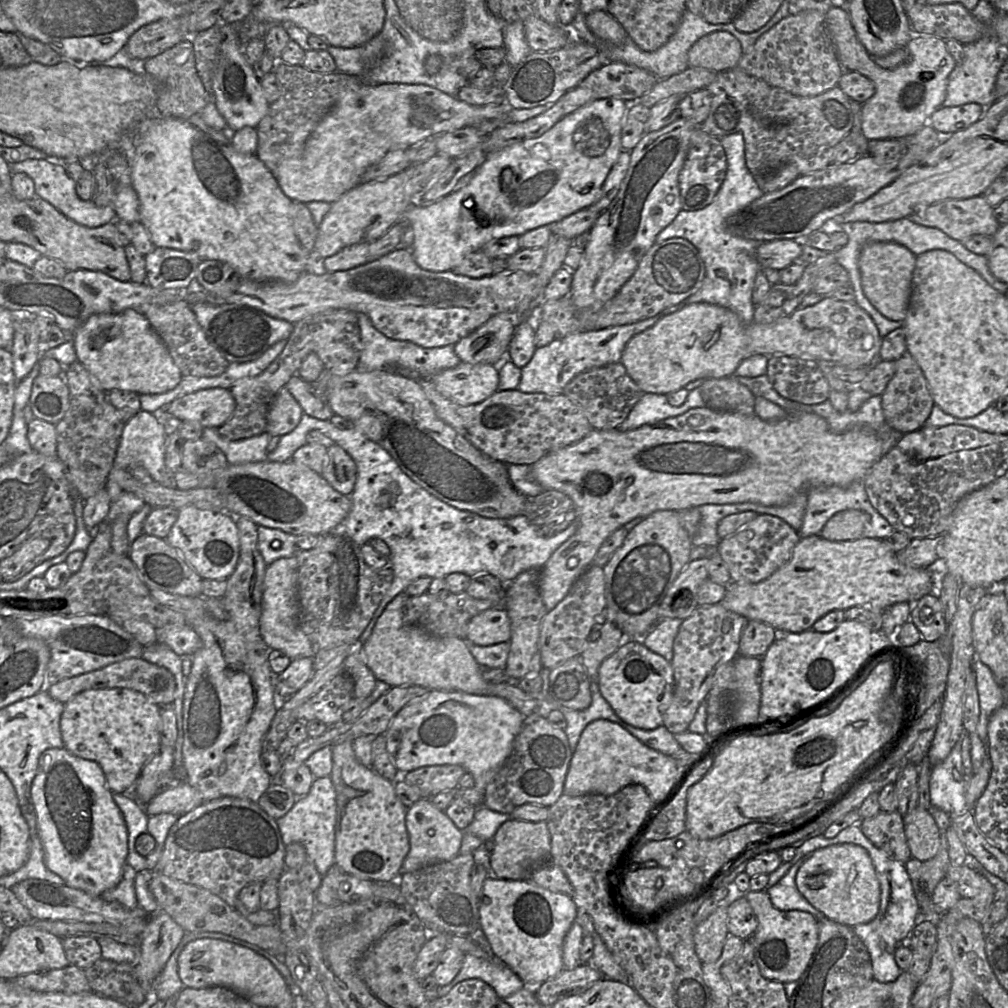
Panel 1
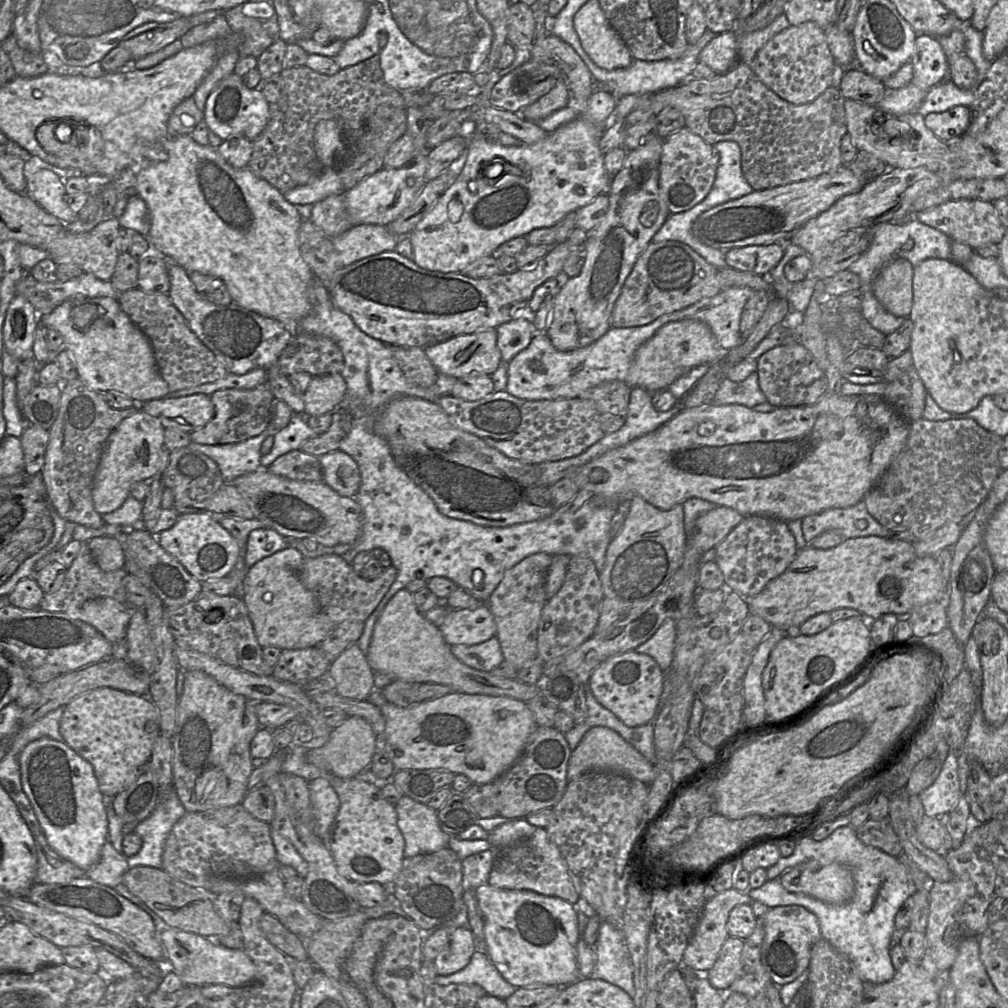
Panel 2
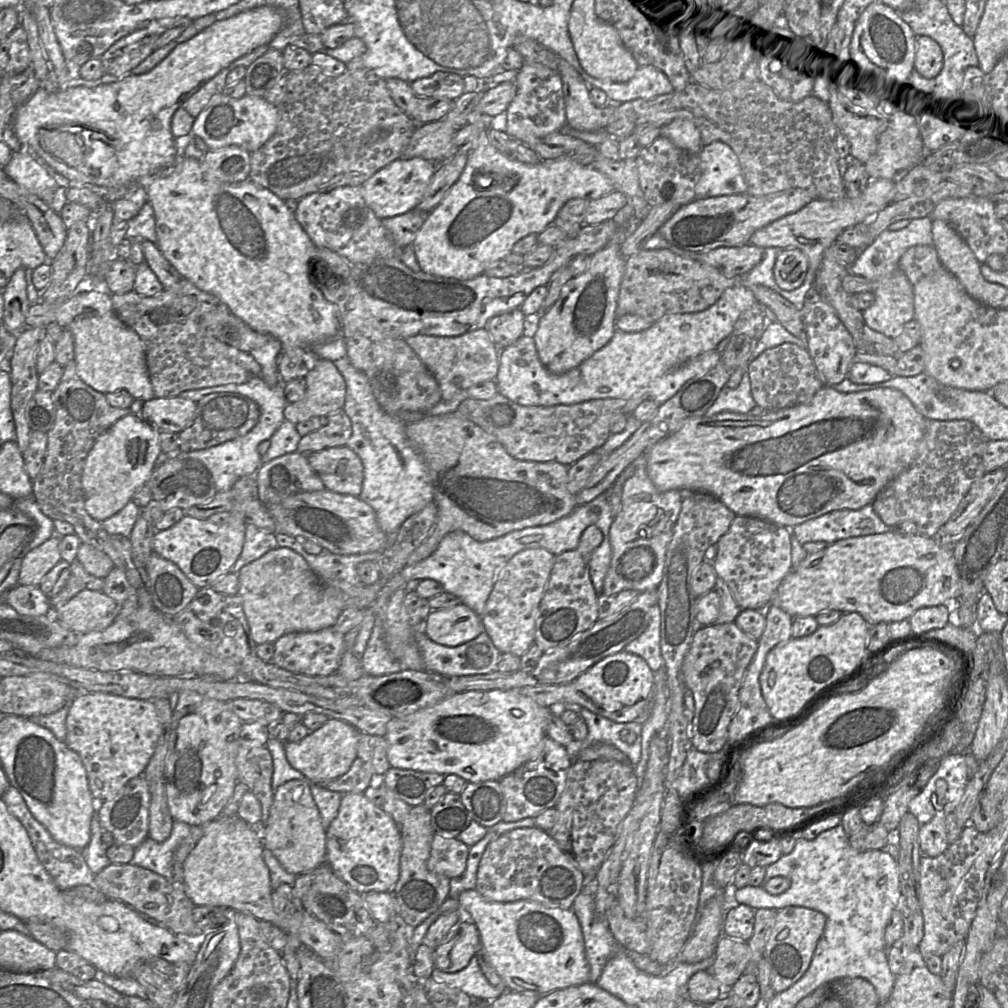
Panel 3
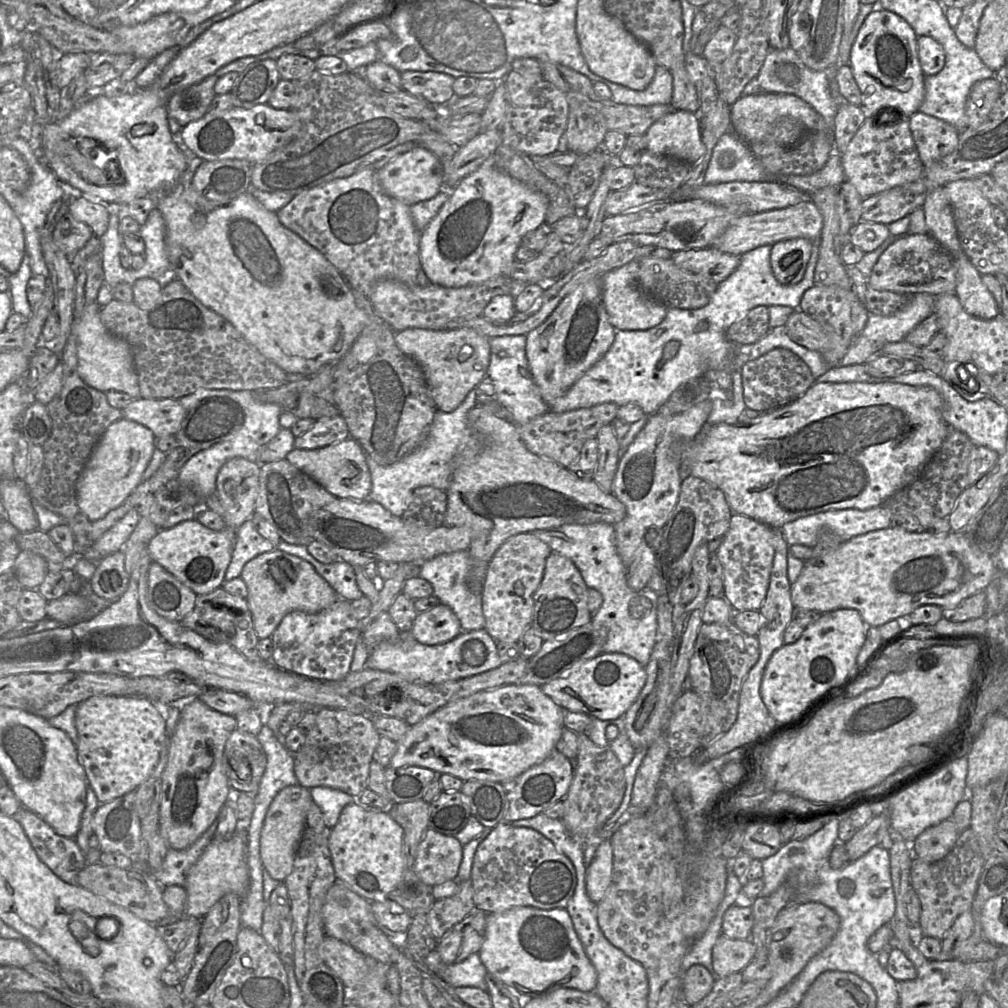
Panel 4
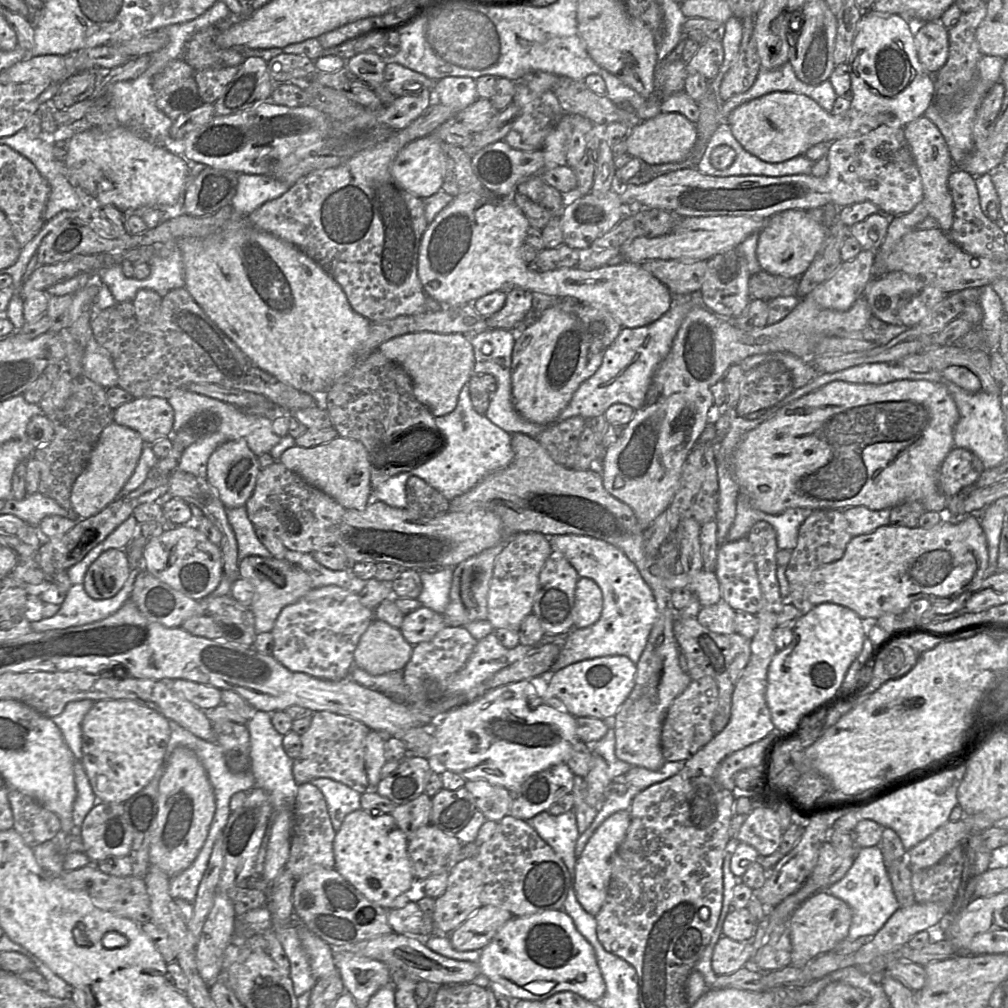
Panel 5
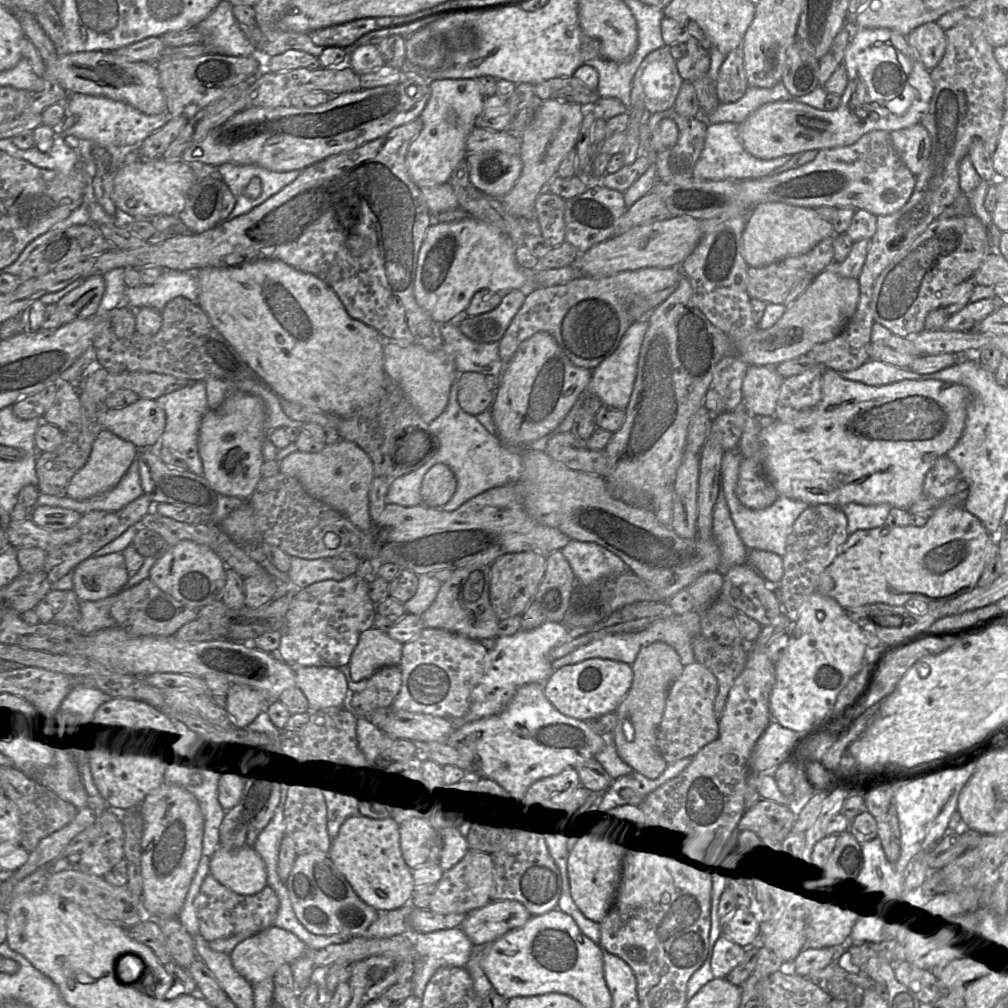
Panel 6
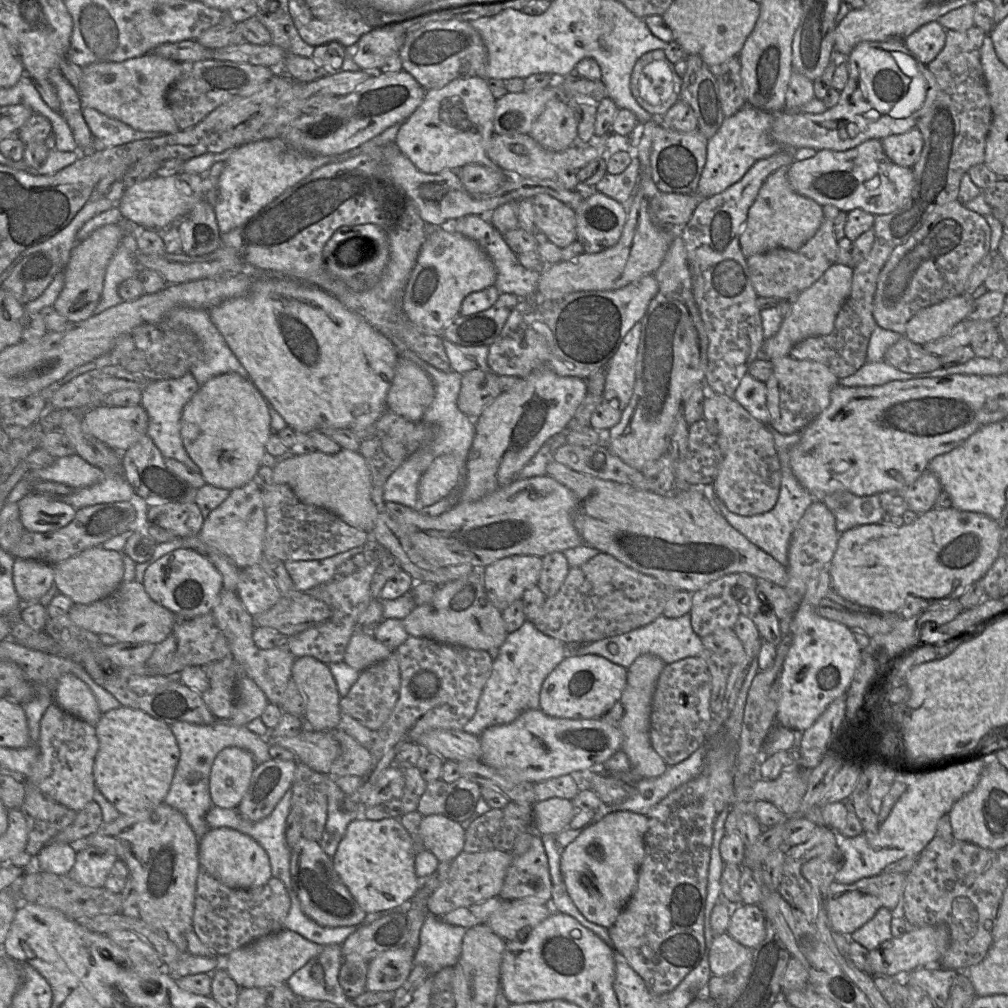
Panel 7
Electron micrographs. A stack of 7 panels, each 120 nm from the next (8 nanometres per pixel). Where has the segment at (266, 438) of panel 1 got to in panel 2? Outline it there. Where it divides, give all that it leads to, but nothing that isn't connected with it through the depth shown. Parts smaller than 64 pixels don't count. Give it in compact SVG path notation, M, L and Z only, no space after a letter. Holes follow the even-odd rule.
M269 423L261 434L240 443L207 445L191 442L189 447L214 460L221 471L224 484L229 484L235 478L261 468L261 445L274 432Z

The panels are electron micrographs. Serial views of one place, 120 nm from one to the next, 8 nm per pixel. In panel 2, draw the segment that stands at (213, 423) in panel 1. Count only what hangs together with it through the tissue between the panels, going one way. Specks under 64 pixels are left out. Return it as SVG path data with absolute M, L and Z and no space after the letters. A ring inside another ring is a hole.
M203 393L149 400L140 410L158 419L165 429L188 433L204 427L215 415L210 395Z

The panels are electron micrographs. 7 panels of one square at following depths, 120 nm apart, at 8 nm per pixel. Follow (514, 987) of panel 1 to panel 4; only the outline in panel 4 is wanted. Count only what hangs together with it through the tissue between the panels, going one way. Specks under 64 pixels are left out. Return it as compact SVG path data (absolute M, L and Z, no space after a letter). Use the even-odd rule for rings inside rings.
M435 949L427 956L424 965L431 974L440 977L451 987L476 987L488 992L485 980L487 970L479 952L469 955L460 963L445 964Z

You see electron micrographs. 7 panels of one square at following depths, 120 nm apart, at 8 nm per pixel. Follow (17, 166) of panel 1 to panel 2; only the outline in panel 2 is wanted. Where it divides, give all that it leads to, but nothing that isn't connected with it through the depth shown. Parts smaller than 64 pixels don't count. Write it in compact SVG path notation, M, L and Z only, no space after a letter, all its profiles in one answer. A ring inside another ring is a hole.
M48 169L29 172L26 194L33 198L47 212L63 223L72 223L79 219L68 204L65 181Z

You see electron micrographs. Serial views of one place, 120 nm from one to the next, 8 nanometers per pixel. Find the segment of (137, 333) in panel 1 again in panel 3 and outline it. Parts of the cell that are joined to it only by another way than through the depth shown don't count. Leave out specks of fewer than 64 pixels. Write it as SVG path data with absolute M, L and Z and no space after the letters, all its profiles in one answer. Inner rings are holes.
M81 292L74 293L61 305L31 305L25 316L25 329L46 327L56 322L73 335L76 373L86 385L103 394L124 390L136 400L153 399L144 342L117 317L111 295Z

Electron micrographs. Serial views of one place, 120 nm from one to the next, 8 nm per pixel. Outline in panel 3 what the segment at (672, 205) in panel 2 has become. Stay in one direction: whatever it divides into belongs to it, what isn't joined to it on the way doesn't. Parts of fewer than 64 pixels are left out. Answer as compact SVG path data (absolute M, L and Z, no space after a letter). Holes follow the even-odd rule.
M659 137L653 144L643 148L636 161L639 185L650 207L663 204L684 206L694 200L696 186L702 174L699 154L681 149L669 139Z

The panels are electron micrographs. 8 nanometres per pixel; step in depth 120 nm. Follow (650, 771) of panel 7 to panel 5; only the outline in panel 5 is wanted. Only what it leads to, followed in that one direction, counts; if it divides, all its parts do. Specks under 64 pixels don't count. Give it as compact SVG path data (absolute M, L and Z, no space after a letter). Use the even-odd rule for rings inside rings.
M674 607L665 608L658 612L658 619L648 637L645 649L636 664L637 673L634 687L620 707L617 714L612 718L612 726L615 731L615 755L632 767L642 767L651 771L660 769L666 761L661 749L661 731L666 712L673 702L692 681L689 675L682 670L679 664L679 646L674 635L674 621L679 611Z

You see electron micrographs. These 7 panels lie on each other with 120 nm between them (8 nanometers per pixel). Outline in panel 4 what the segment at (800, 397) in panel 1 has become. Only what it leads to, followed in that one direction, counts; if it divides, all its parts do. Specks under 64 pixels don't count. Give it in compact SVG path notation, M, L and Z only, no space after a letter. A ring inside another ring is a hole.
M776 348L748 361L741 368L743 395L746 408L770 412L801 397L816 381L810 368L796 354L785 348Z

